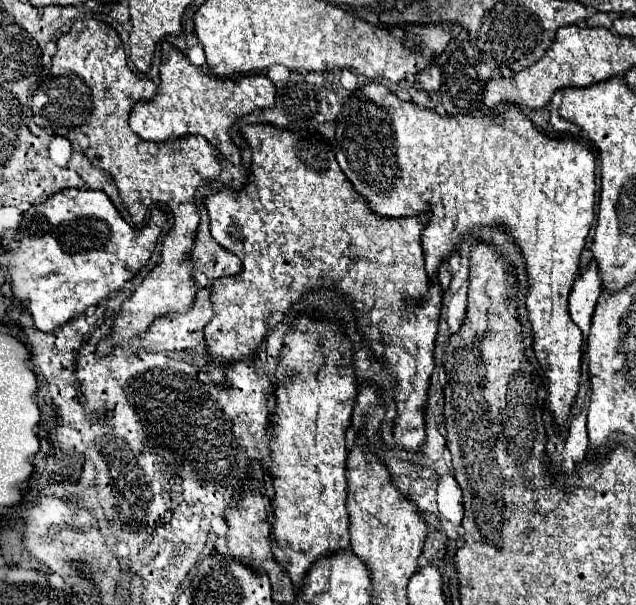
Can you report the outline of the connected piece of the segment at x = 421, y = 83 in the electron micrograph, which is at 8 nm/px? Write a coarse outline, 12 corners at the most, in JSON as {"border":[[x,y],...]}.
{"border":[[431,68],[416,76],[415,86],[425,92],[437,92],[441,70]]}

